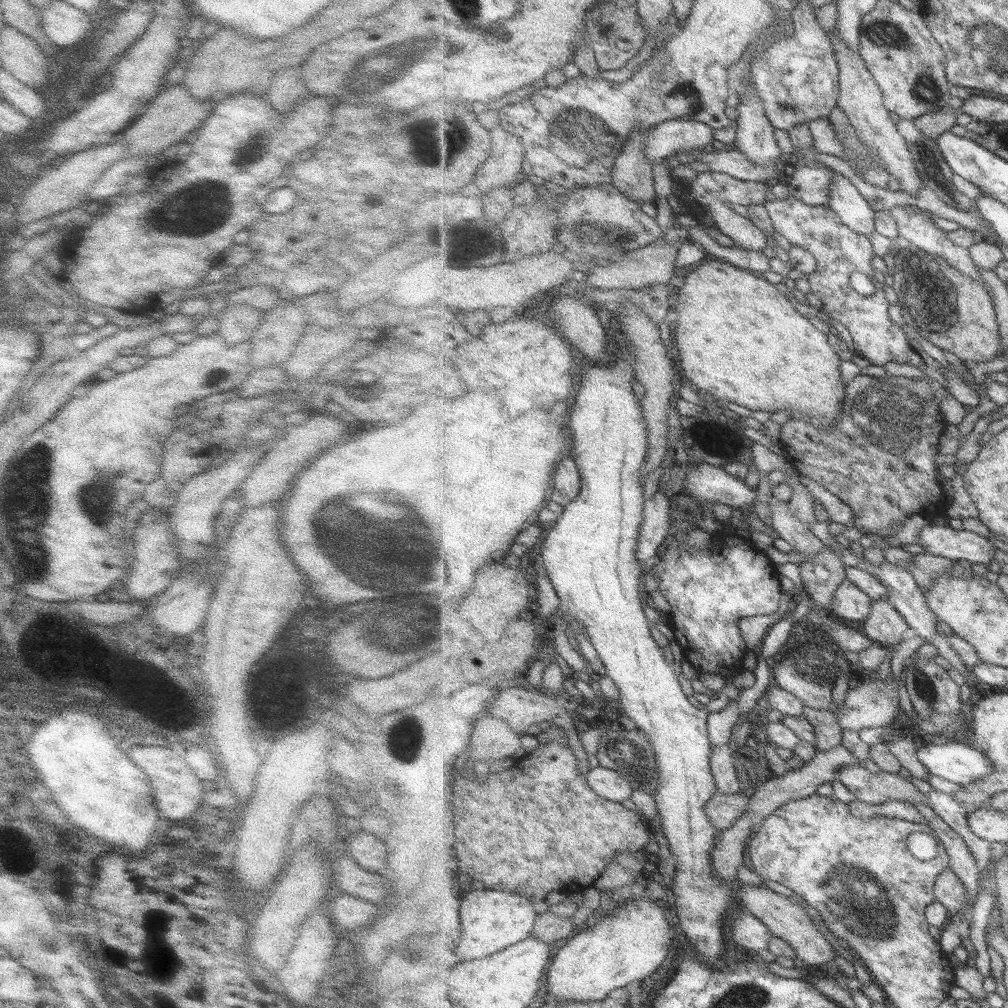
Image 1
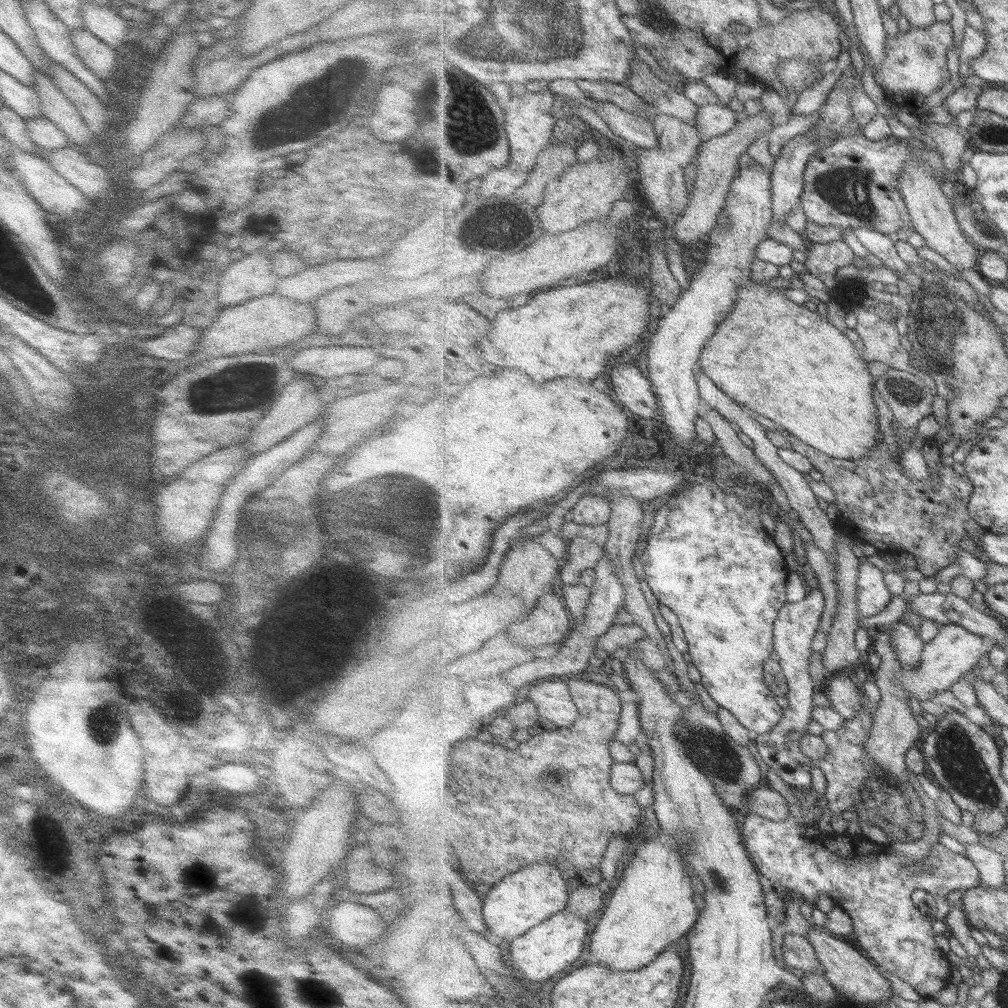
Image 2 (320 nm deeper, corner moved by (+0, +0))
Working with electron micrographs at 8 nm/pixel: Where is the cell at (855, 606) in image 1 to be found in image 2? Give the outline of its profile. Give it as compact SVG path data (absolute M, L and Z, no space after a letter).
M865 561L860 566L857 581L857 608L862 617L875 616L887 608L887 604L894 599L891 590L885 584L883 571L871 562Z

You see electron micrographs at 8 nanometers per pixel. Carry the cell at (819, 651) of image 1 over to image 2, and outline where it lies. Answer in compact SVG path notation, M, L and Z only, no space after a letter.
M847 672L833 674L831 678L827 679L826 688L823 693L831 702L831 706L846 719L855 718L864 710L862 705L862 692L863 687L859 688L858 684L851 678Z

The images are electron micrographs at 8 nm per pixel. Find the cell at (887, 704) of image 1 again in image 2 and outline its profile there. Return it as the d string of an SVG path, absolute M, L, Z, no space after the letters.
M943 624L937 636L926 643L920 664L898 672L898 683L910 694L911 698L919 701L932 700L934 694L941 690L950 690L963 675L977 668L981 658L985 654L988 655L990 649L982 636L972 633L969 629L956 624Z

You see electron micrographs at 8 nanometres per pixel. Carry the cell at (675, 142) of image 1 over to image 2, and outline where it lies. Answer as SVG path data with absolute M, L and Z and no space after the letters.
M718 104L703 105L699 108L695 129L703 140L730 132L742 120L730 107Z

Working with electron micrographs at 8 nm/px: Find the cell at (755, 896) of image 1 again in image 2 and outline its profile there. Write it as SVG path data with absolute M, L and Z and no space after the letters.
M804 923L801 929L798 929L811 942L811 946L817 952L817 958L821 962L826 975L826 980L840 993L851 998L855 1002L872 1003L875 1000L875 1005L879 1003L891 1003L896 997L893 992L891 982L885 978L874 962L865 958L862 952L855 950L853 946L845 942L843 938L836 935L831 935L825 932L824 928L819 928L817 925Z

